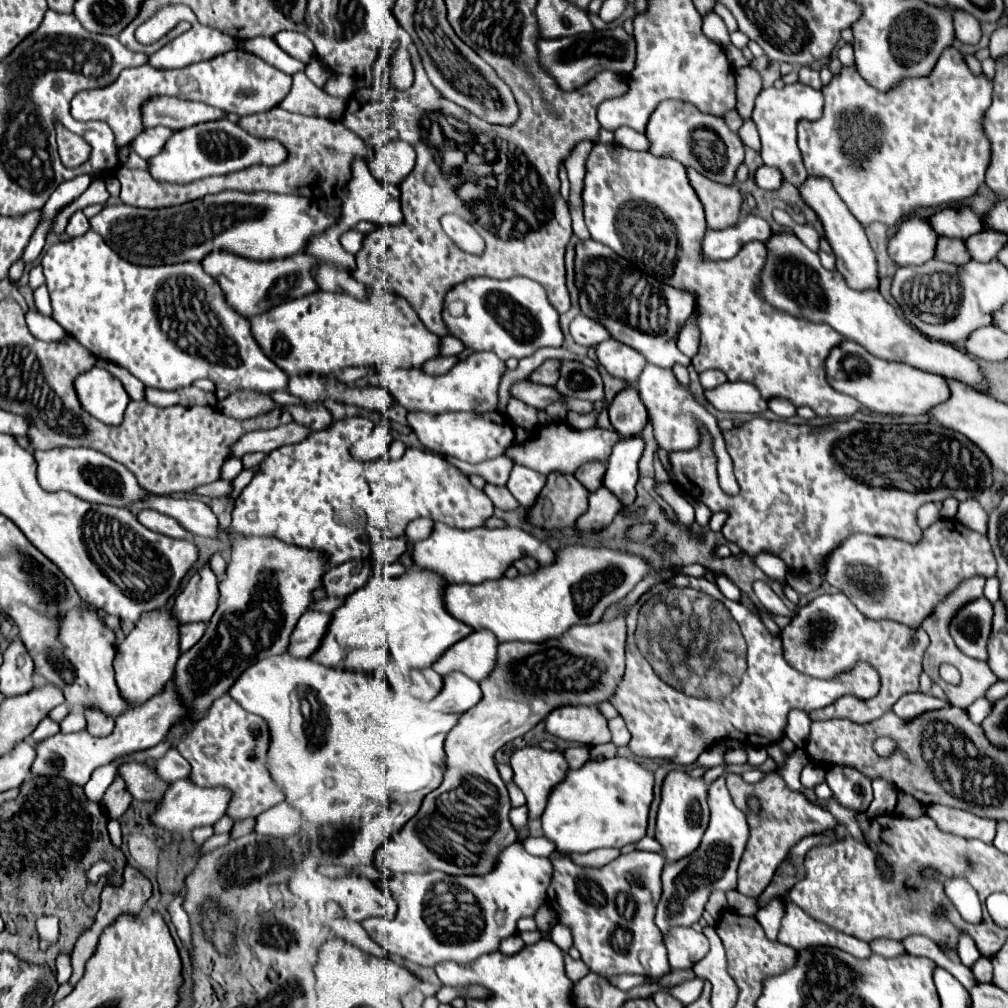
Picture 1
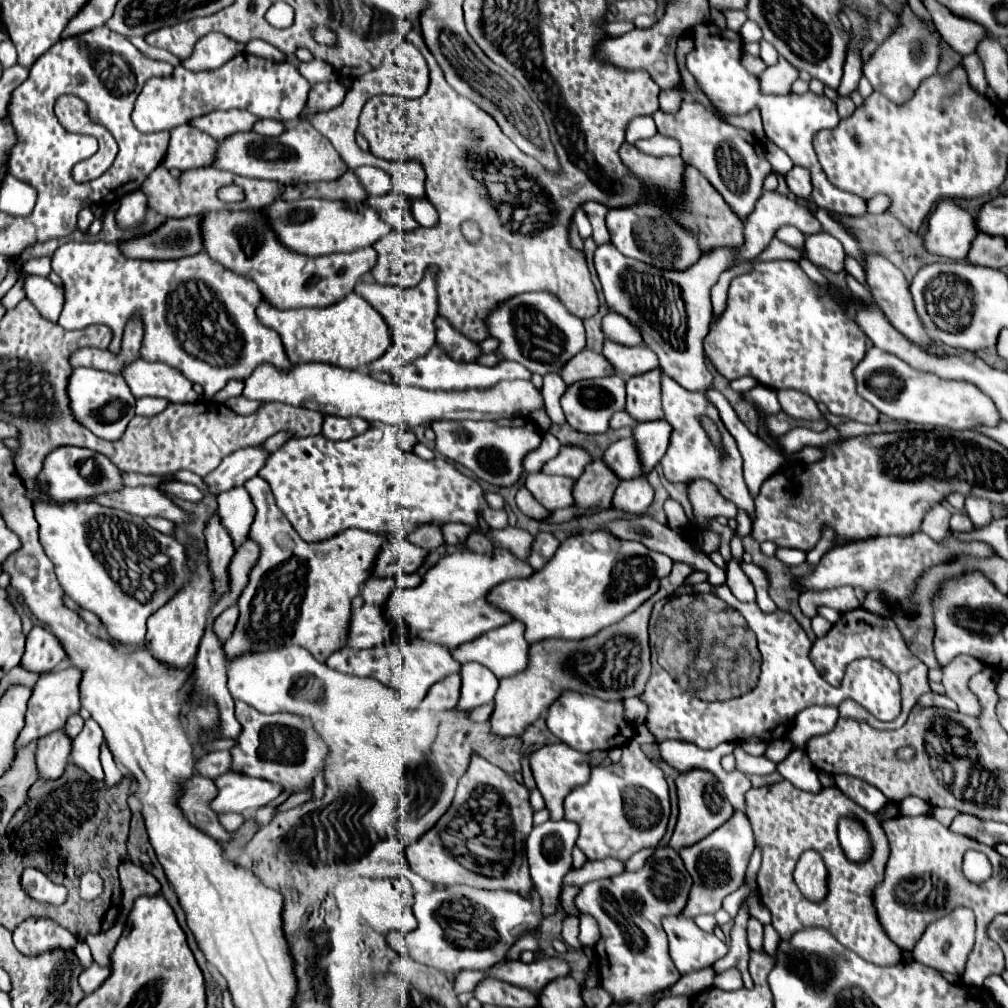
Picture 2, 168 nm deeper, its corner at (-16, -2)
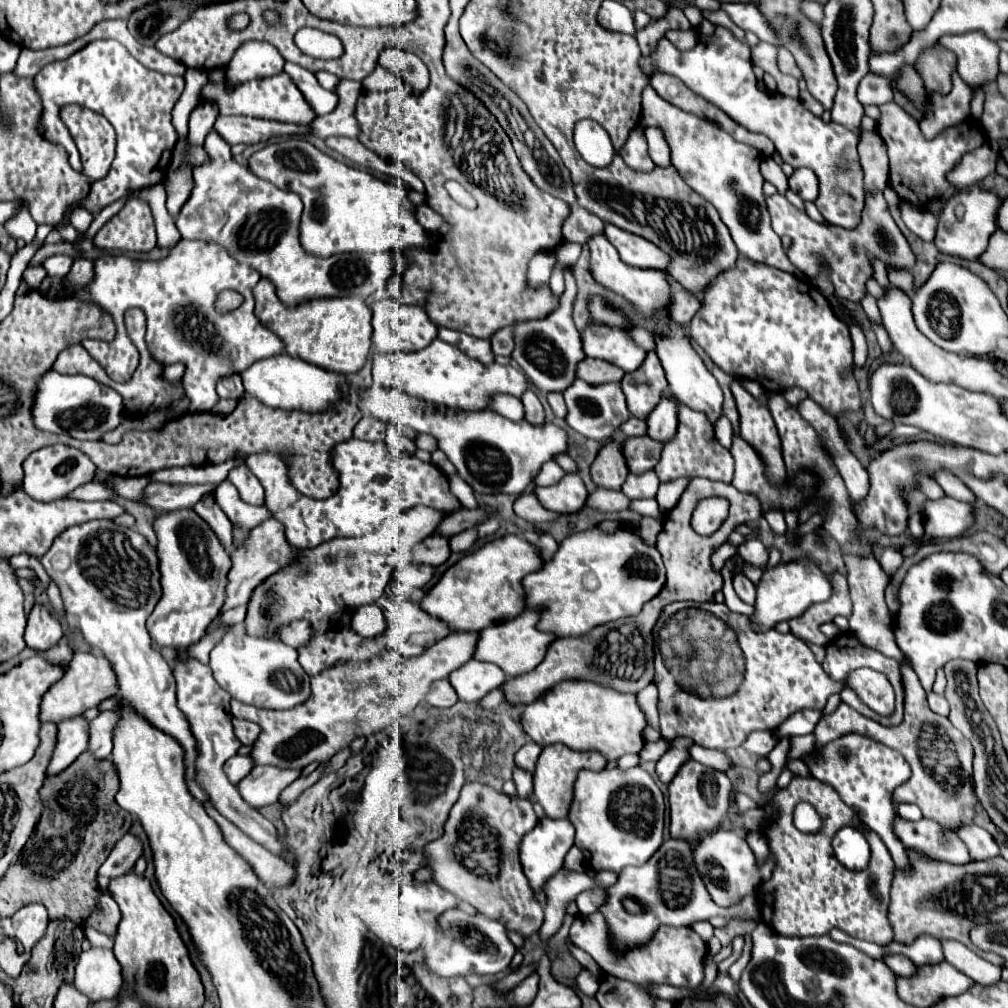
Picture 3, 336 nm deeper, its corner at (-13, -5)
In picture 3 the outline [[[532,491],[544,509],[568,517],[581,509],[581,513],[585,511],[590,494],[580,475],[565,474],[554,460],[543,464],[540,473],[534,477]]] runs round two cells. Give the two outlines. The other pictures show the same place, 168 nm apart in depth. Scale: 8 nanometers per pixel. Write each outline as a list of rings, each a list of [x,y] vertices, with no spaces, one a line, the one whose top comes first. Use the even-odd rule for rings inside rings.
[[[549,461],[543,464],[542,469],[537,476],[534,477],[533,486],[547,487],[556,485],[561,478],[565,476],[565,471],[556,463]]]
[[[565,474],[556,485],[533,486],[532,491],[537,494],[544,509],[568,517],[573,516],[571,513],[579,513],[581,509],[581,513],[585,511],[590,494],[578,474]]]

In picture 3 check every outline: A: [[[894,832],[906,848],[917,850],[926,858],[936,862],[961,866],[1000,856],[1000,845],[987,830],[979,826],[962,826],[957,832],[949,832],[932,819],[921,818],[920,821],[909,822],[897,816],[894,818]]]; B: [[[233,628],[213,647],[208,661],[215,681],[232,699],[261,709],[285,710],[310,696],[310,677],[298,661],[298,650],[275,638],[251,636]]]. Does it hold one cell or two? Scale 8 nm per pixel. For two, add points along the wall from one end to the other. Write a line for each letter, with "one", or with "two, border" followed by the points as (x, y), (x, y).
A: two, border (957, 832), (958, 837), (968, 851), (970, 861)
B: one

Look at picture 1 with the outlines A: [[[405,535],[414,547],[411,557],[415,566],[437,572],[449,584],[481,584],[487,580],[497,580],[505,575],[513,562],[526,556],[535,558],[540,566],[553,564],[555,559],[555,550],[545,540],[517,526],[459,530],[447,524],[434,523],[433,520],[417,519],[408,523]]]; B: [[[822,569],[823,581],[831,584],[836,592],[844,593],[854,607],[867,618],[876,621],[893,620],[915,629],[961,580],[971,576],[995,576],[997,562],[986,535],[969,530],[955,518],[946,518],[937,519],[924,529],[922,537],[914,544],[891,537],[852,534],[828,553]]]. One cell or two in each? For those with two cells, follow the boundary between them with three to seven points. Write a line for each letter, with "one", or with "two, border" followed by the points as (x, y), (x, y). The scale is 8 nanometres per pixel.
A: two, border (434, 523), (433, 529), (427, 537), (412, 543)
B: one

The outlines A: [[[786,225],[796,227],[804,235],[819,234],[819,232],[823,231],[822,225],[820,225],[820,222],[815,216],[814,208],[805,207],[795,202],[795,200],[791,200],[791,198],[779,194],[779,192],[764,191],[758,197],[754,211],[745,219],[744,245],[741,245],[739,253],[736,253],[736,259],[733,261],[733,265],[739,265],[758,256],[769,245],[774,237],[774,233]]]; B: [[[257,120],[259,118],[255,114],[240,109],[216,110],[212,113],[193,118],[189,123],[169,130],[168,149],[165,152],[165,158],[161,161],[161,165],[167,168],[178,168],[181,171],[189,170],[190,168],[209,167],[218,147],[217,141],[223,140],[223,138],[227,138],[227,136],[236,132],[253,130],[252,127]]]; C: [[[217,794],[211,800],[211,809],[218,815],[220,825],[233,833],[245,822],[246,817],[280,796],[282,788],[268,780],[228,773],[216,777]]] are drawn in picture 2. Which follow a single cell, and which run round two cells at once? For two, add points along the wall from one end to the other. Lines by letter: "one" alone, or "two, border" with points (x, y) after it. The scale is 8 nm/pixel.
A: one
B: two, border (188, 123), (207, 133), (216, 141)
C: two, border (218, 815), (220, 813), (233, 812), (242, 813), (246, 816)

